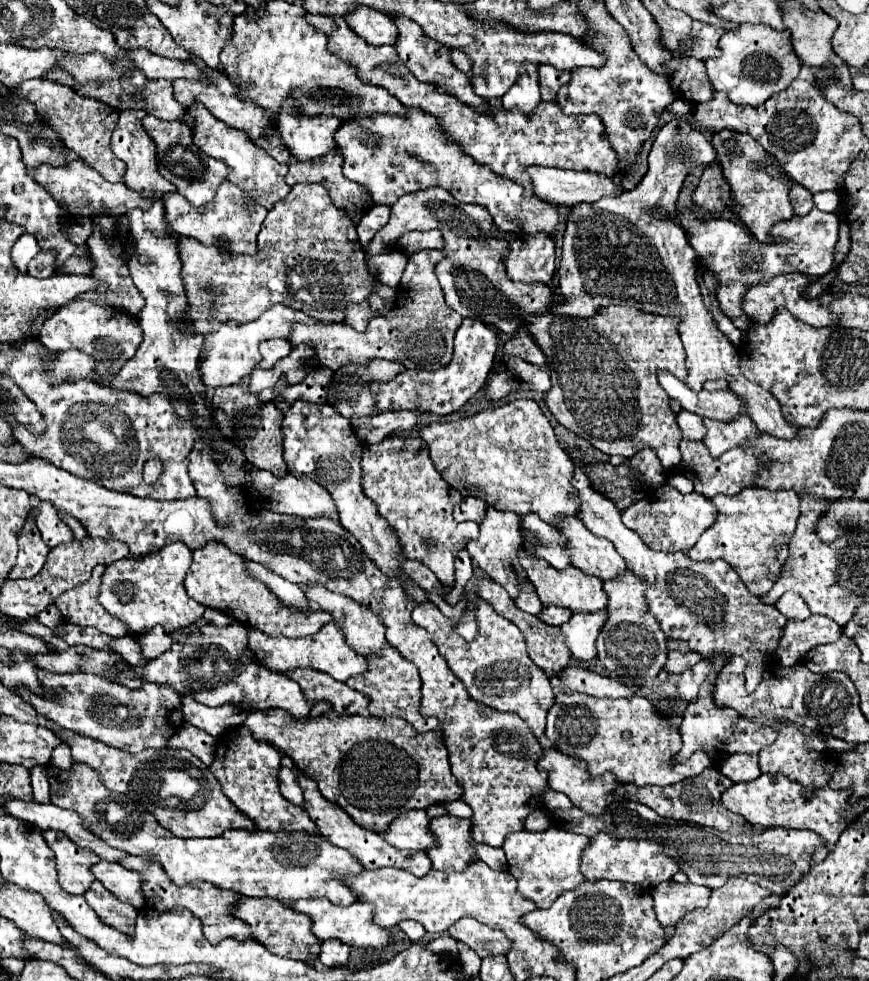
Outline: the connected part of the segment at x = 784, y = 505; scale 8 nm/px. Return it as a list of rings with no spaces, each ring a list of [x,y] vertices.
[[[745,488],[735,496],[717,494],[711,498],[711,502],[717,508],[717,520],[711,528],[703,532],[697,544],[687,550],[687,556],[691,560],[721,558],[735,568],[735,572],[753,596],[769,592],[789,556],[787,544],[801,514],[799,496],[789,490],[771,492],[765,488]]]

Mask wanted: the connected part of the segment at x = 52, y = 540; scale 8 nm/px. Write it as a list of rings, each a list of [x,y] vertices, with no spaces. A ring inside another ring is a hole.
[[[35,502],[35,506],[39,506],[39,510],[35,510],[37,512],[37,528],[39,528],[45,544],[50,548],[54,548],[59,544],[63,544],[63,542],[73,540],[73,532],[57,516],[53,506],[49,506],[47,502]]]

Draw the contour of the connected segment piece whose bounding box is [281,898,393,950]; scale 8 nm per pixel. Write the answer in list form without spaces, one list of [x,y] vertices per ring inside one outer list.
[[[309,898],[309,900],[281,900],[283,906],[307,914],[311,916],[311,932],[319,938],[319,940],[327,940],[327,938],[337,938],[349,946],[357,946],[357,948],[385,948],[389,942],[393,942],[393,934],[389,934],[387,928],[381,928],[377,924],[373,924],[373,906],[365,904],[365,902],[353,902],[351,906],[337,906],[331,904],[329,900],[323,898]]]

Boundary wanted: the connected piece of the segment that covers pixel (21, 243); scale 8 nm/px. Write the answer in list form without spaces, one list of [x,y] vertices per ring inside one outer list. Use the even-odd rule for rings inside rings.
[[[23,234],[23,236],[15,242],[15,246],[13,246],[13,250],[11,250],[11,258],[13,258],[17,270],[23,272],[23,274],[27,274],[27,266],[29,266],[29,262],[39,254],[39,250],[41,250],[41,248],[37,248],[37,240],[35,240],[33,236],[29,236],[29,234]]]

